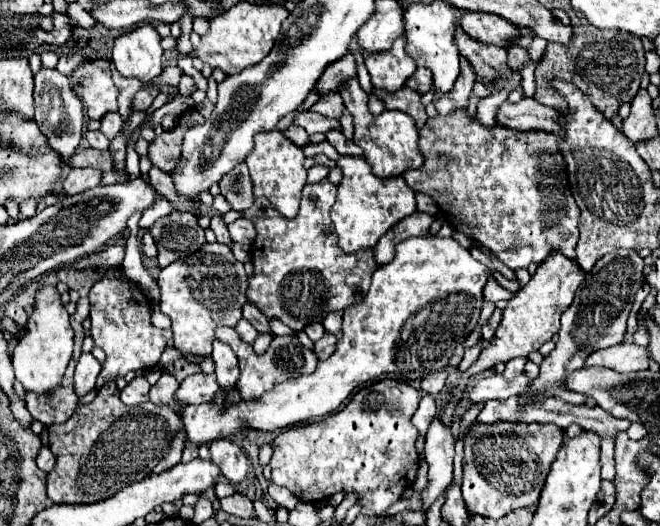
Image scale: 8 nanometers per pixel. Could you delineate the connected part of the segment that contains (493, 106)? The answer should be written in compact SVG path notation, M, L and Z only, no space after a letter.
M502 90L485 97L478 103L476 116L482 126L491 128L496 124L496 109L502 104L502 102L507 100L508 94L509 92L507 90Z

